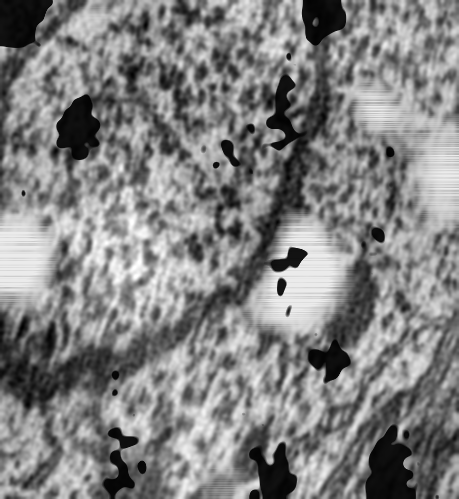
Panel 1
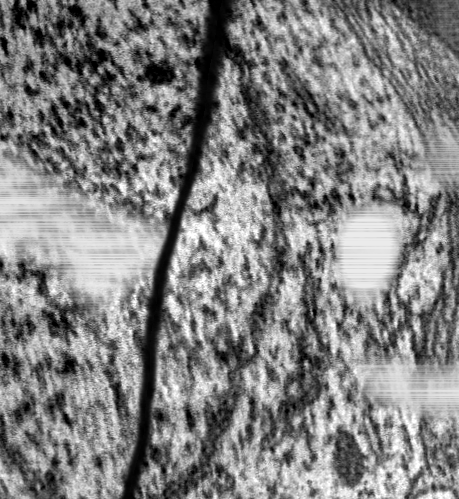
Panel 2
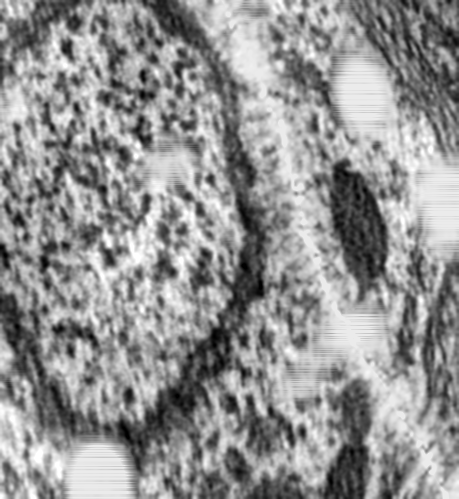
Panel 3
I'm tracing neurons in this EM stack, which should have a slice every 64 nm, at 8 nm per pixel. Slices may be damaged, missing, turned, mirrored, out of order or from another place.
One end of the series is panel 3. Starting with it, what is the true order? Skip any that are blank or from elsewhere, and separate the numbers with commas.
3, 1, 2

